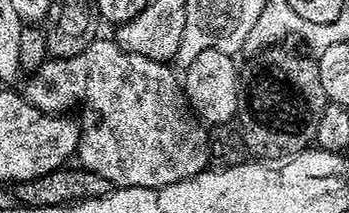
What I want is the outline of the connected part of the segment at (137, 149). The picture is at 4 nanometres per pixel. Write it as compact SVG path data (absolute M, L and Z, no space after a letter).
M97 38L74 57L49 57L36 71L27 76L22 94L40 111L64 113L75 103L84 103L84 112L78 115L80 144L76 147L79 166L90 173L99 173L118 187L165 187L209 170L208 132L197 119L184 95L181 80L168 63L159 63L150 57L138 57L122 49L115 40Z

